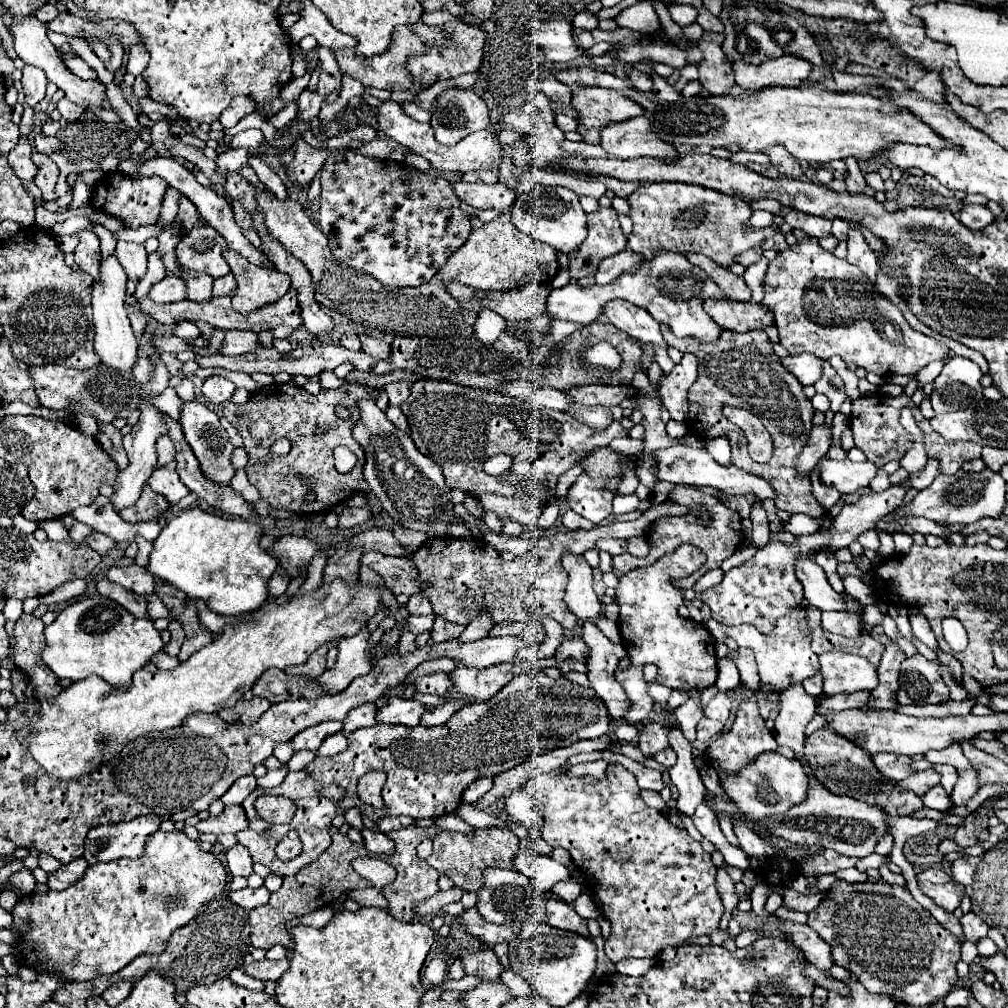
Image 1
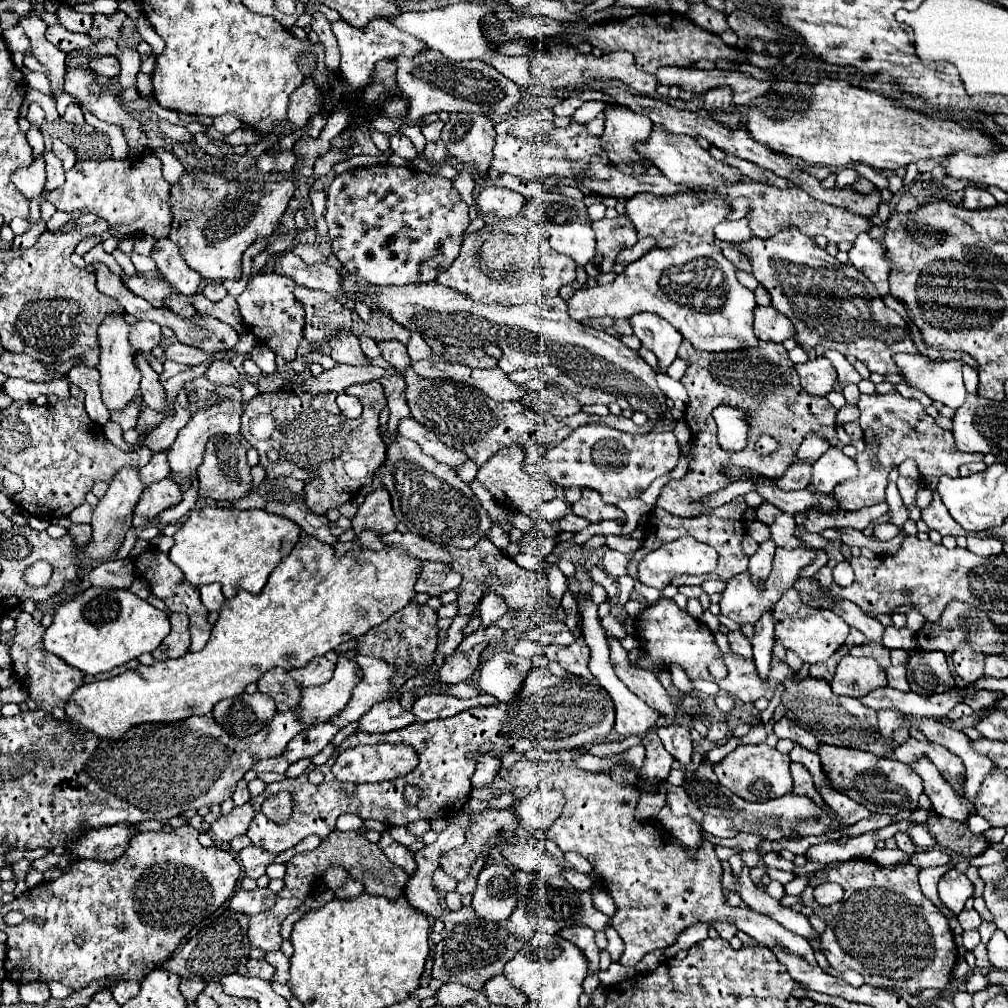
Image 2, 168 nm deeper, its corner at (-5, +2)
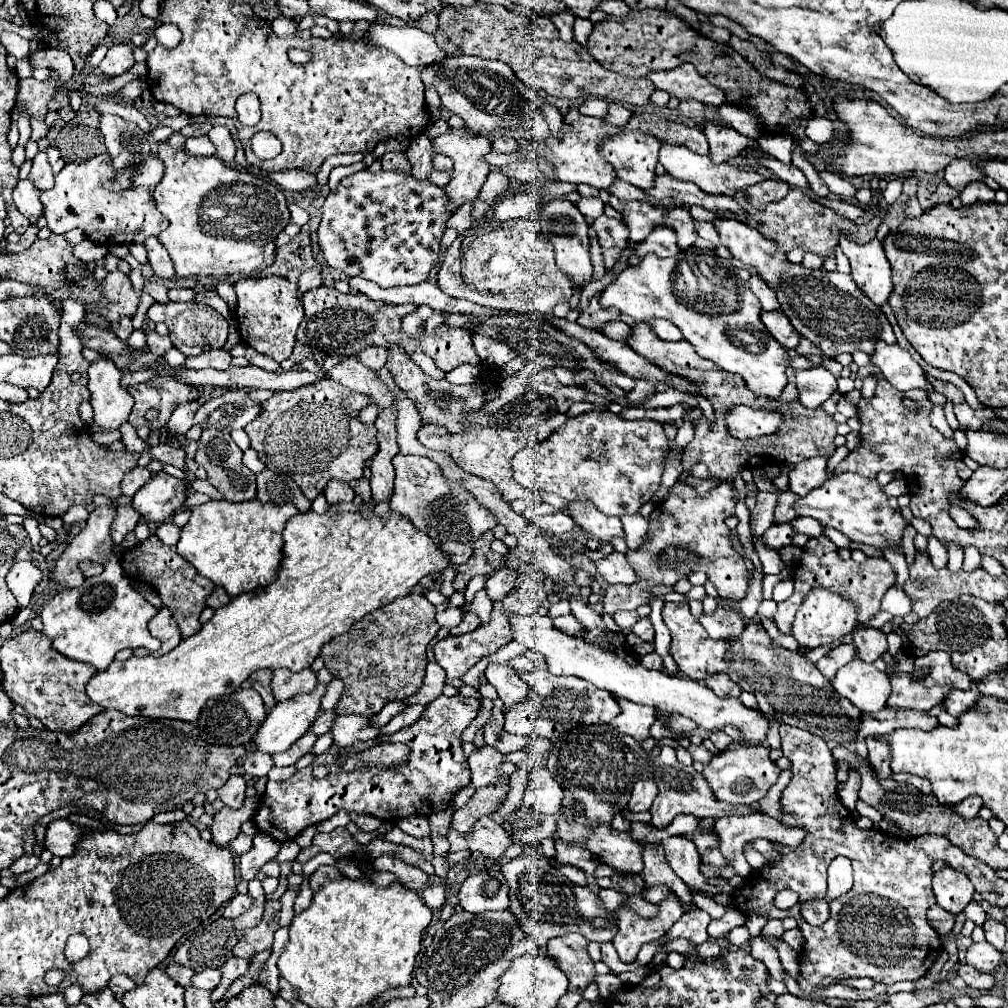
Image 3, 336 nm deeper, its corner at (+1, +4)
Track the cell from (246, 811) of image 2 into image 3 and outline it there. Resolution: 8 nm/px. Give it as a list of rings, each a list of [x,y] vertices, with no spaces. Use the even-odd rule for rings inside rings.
[[[248,797],[240,809],[222,807],[214,815],[214,823],[210,827],[212,841],[220,847],[226,847],[240,833],[240,825],[254,817],[258,805],[260,805],[260,797]]]

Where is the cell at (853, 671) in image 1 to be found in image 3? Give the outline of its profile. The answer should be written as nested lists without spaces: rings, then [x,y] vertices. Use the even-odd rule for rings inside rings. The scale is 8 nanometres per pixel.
[[[858,657],[838,669],[834,681],[834,691],[850,699],[860,711],[880,711],[886,707],[890,695],[890,683],[884,671],[878,671],[872,663],[862,663]]]

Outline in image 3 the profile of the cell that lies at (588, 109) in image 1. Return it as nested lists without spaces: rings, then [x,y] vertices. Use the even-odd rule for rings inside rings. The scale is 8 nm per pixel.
[[[620,131],[600,139],[598,149],[602,157],[614,167],[620,181],[640,189],[654,185],[654,169],[658,163],[660,141],[642,131]]]

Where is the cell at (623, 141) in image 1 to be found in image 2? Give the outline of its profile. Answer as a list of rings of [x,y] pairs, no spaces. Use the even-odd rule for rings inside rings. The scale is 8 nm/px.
[[[654,125],[652,135],[648,139],[648,143],[644,145],[636,145],[640,149],[640,153],[650,159],[670,181],[674,183],[682,183],[688,187],[704,187],[704,189],[714,189],[720,191],[732,183],[742,181],[742,173],[736,167],[730,167],[722,161],[716,161],[708,151],[704,151],[698,141],[694,137],[688,135],[674,135],[668,129],[664,129],[662,125]]]

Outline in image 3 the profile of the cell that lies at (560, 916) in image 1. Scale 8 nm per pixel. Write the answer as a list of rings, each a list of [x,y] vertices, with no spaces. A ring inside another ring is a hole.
[[[578,933],[554,937],[546,945],[546,951],[554,955],[560,961],[560,967],[566,971],[570,979],[570,991],[582,993],[596,975],[594,961],[590,959],[586,947],[588,941]]]

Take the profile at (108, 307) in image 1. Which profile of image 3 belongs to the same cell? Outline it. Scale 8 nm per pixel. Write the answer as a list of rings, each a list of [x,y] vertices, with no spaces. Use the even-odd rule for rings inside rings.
[[[98,359],[88,369],[88,391],[92,393],[94,423],[112,431],[118,429],[130,415],[134,405],[132,395],[120,385],[122,371],[110,359]]]

